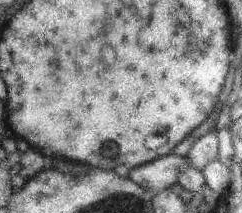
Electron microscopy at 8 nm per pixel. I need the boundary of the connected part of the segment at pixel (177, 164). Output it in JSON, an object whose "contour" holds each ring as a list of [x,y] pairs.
{"contour":[[[170,151],[145,164],[129,168],[127,178],[139,187],[154,193],[174,185],[179,172],[186,168],[192,168],[187,155],[178,156]]]}

